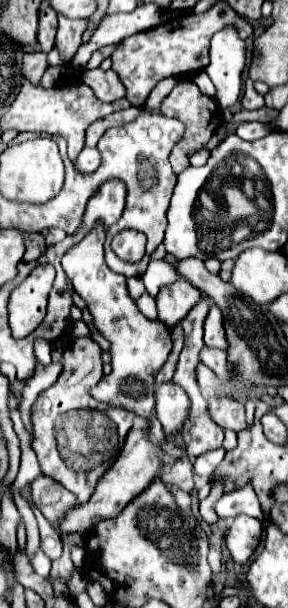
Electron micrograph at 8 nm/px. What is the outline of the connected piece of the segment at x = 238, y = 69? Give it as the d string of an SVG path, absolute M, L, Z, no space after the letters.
M234 25L214 33L210 63L204 69L216 87L216 101L222 109L230 109L242 89L242 71L246 61L246 45Z

